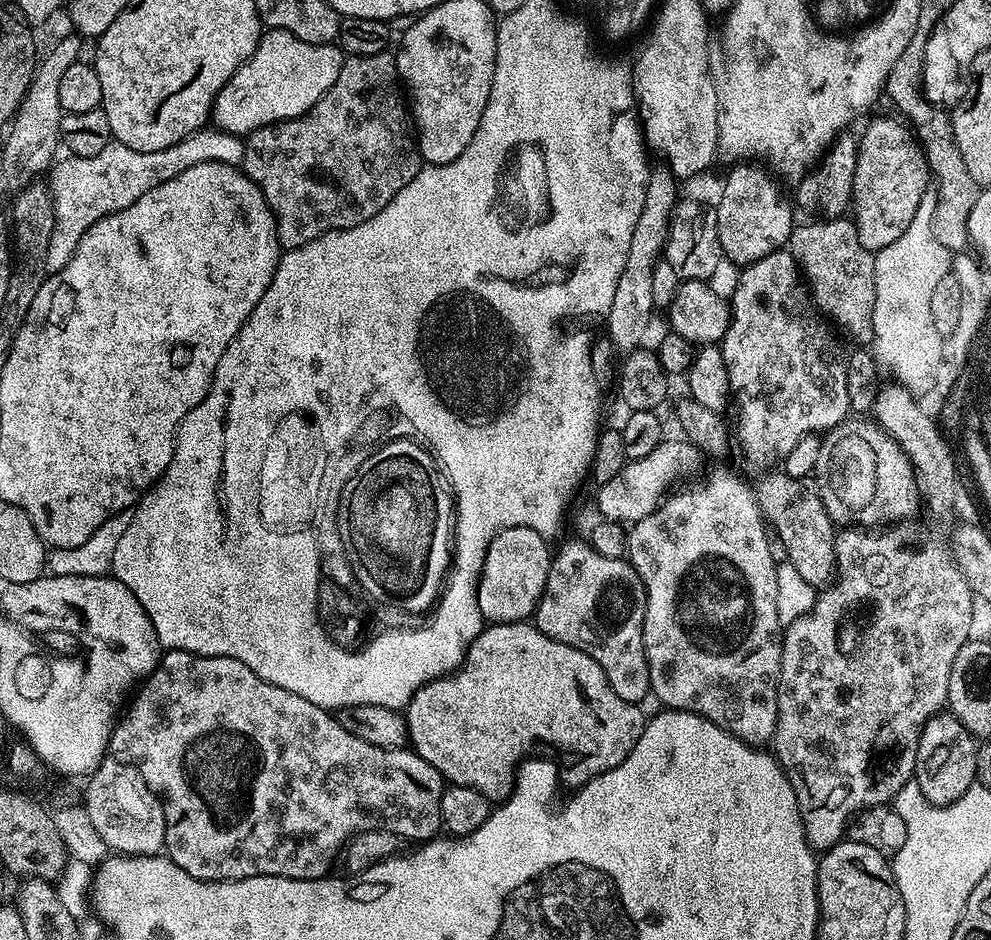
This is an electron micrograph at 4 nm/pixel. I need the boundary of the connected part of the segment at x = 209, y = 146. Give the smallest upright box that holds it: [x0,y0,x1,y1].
[48,126,244,273]

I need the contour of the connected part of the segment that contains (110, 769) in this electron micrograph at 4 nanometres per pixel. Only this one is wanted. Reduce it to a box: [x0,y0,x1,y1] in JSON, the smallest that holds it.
[82,756,164,856]

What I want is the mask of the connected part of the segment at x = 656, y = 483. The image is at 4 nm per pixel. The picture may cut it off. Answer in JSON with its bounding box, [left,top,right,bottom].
[596,440,702,526]

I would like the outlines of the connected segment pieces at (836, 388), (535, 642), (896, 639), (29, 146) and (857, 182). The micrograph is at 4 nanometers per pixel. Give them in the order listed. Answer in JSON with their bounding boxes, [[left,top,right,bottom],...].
[[722,250,850,462],[406,622,646,802],[770,522,974,850],[3,34,81,178],[850,120,930,254]]

